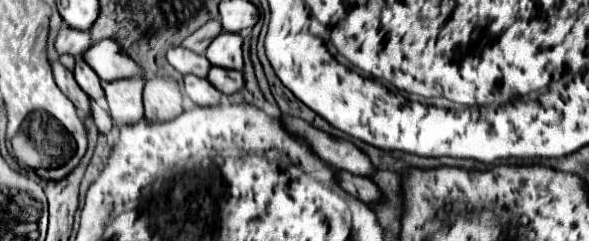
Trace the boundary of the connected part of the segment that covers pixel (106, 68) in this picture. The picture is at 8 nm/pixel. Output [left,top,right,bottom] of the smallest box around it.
[84,41,140,81]

